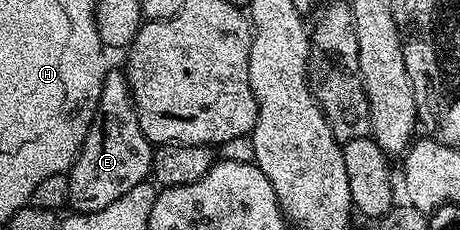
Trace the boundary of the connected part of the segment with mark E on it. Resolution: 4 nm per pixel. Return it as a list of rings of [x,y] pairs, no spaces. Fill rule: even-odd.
[[[108,69],[95,120],[67,174],[70,209],[76,214],[92,214],[113,204],[117,196],[125,196],[129,188],[137,188],[137,184],[148,181],[152,153],[153,143],[147,139],[145,132],[141,132],[141,124],[137,120],[126,73],[122,69]]]

